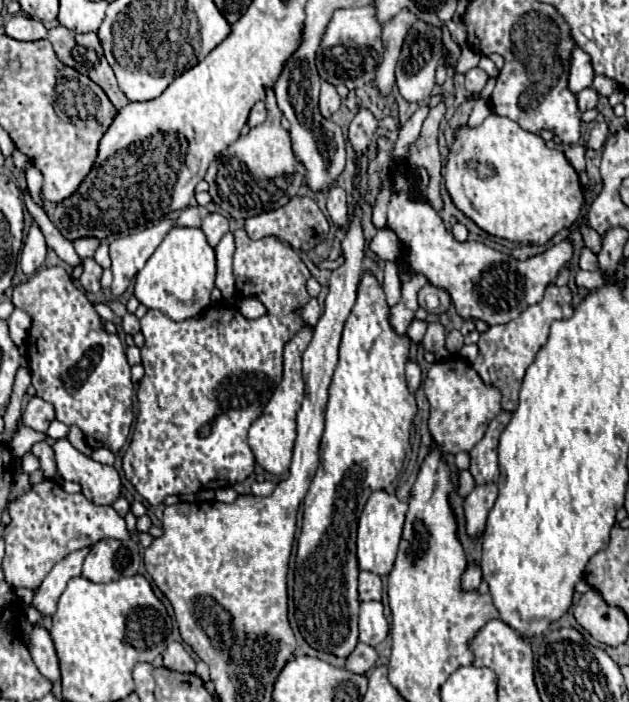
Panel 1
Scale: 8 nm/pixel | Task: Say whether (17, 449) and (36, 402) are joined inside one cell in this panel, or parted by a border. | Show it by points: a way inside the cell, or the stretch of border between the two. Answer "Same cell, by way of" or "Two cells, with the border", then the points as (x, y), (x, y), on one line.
Two cells, with the border (21, 420), (25, 425), (27, 425), (27, 427), (30, 427), (31, 429), (34, 429), (35, 431), (41, 433), (46, 433)

